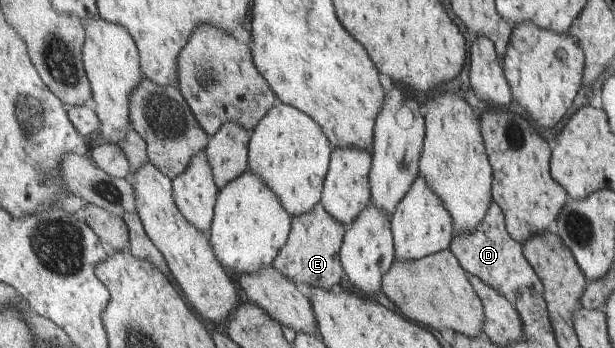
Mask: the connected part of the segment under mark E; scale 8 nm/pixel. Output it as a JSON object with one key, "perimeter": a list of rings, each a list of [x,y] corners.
{"perimeter":[[[322,202],[317,203],[312,211],[295,215],[292,219],[292,231],[288,243],[281,247],[273,265],[295,282],[303,282],[310,288],[330,289],[339,285],[344,271],[342,248],[348,226],[338,221]]]}

